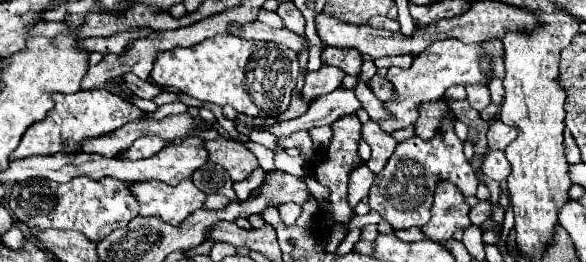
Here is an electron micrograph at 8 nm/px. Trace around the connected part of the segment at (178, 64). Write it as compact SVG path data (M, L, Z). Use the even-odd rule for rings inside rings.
M218 34L196 46L190 46L190 48L176 46L174 50L158 54L154 62L154 70L150 74L150 78L158 86L178 88L182 94L188 94L202 102L214 102L220 106L230 104L242 114L260 116L260 118L276 116L288 108L292 98L292 88L296 86L296 76L298 76L298 54L292 52L290 48L274 46L270 42L244 40L240 36L230 36L230 34Z

